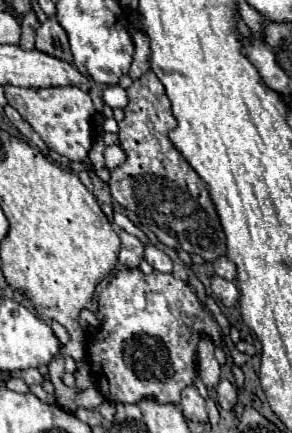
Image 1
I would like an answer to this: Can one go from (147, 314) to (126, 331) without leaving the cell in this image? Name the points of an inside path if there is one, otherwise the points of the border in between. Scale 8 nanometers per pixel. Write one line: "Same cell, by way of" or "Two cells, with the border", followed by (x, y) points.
Same cell, by way of (136, 321)

